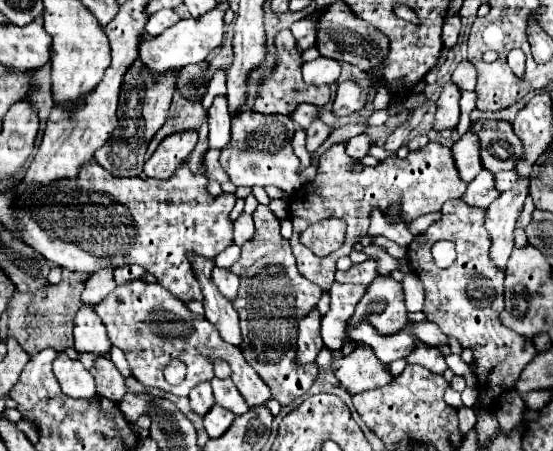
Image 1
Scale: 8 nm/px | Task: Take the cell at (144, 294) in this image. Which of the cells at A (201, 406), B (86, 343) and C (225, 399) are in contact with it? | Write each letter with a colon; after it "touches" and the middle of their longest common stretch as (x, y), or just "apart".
A: touches (196, 384)
B: touches (103, 324)
C: touches (239, 392)

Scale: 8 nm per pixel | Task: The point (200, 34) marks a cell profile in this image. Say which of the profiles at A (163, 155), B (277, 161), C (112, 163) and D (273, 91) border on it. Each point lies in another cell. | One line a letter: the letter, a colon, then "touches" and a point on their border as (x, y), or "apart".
A: apart
B: apart
C: touches (152, 70)
D: apart

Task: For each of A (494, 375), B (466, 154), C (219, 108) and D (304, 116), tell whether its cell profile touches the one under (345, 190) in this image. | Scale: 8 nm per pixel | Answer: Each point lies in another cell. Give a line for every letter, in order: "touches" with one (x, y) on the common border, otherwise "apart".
A: touches (448, 200)
B: touches (456, 166)
C: apart
D: apart

